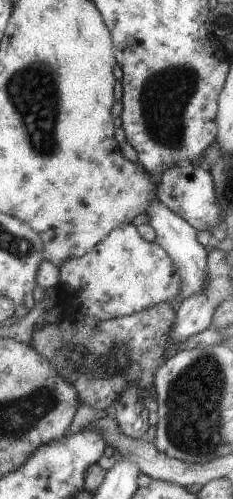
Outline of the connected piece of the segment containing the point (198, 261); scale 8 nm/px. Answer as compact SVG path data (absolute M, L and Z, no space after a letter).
M156 196L150 199L144 213L147 216L149 224L155 232L154 242L163 248L163 251L169 255L174 268L180 277L179 296L180 299L187 297L202 288L206 278L206 255L207 251L195 238L196 229L193 229L185 220L182 220L177 214L174 214L169 208L166 208L160 199Z

